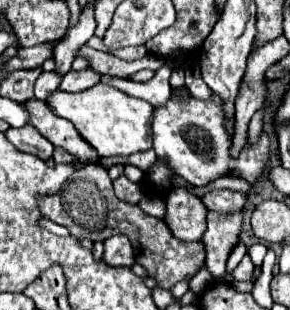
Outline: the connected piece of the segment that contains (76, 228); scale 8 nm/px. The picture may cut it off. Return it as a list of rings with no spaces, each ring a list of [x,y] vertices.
[[[88,164],[76,170],[64,182],[62,190],[58,190],[56,198],[58,200],[52,200],[52,196],[38,198],[38,210],[42,210],[46,218],[66,226],[68,232],[78,240],[90,238],[96,242],[96,240],[106,240],[114,234],[128,236],[134,246],[136,262],[144,266],[148,276],[154,278],[156,284],[164,290],[170,290],[184,276],[194,276],[204,266],[202,242],[176,240],[160,218],[148,216],[138,206],[118,200],[112,190],[112,180],[108,178],[106,168],[100,164]]]

